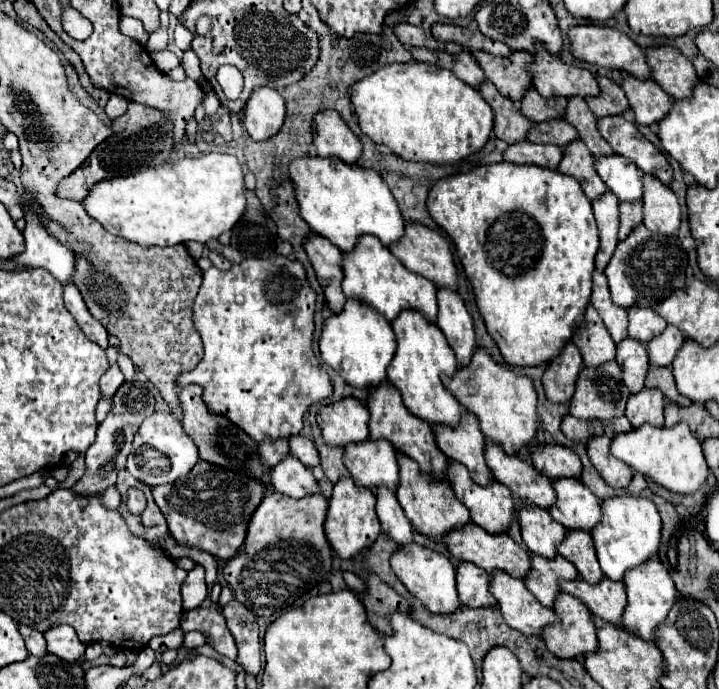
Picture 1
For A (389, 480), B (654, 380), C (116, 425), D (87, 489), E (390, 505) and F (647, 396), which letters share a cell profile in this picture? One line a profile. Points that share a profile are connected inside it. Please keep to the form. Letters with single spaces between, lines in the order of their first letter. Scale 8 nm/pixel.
A
B
C D
E
F

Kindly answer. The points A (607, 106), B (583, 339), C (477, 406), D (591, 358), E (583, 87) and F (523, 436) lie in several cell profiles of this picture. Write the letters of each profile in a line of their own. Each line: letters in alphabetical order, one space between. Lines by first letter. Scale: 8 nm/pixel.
A
B D
C F
E

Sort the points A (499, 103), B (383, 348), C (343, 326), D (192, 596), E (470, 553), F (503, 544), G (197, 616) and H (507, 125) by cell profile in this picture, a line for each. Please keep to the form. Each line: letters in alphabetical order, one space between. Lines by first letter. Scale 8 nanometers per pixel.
A H
B C
D
E F
G

